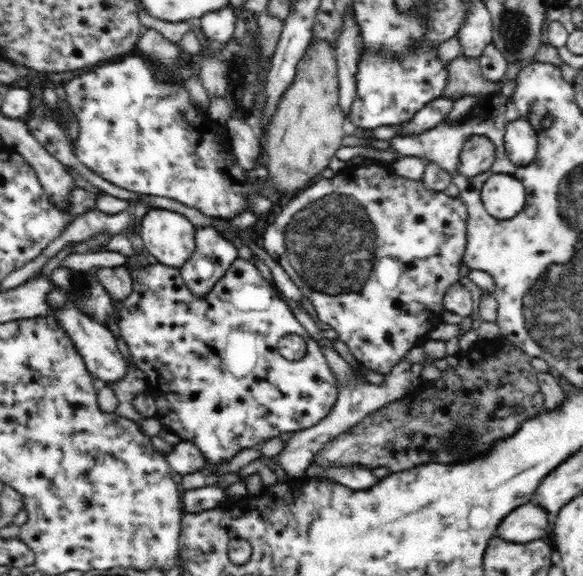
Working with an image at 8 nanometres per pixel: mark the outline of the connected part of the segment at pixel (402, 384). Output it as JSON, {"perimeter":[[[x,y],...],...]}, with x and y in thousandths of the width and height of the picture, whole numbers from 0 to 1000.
{"perimeter":[[[551,599],[549,604],[576,658],[581,689],[569,715],[563,717],[563,722],[554,731],[549,731],[549,736],[525,747],[516,747],[515,750],[504,750],[501,755],[492,757],[485,769],[480,771],[475,788],[465,799],[491,819],[496,832],[523,828],[523,819],[535,807],[542,786],[559,769],[569,766],[580,755],[597,750],[607,738],[623,731],[624,724],[660,707],[664,700],[679,698],[696,689],[696,679],[703,672],[703,663],[707,656],[712,656],[707,651],[707,628],[690,625],[659,655],[660,663],[654,670],[636,667],[630,660],[611,658],[604,639],[576,608],[556,599]]]}

